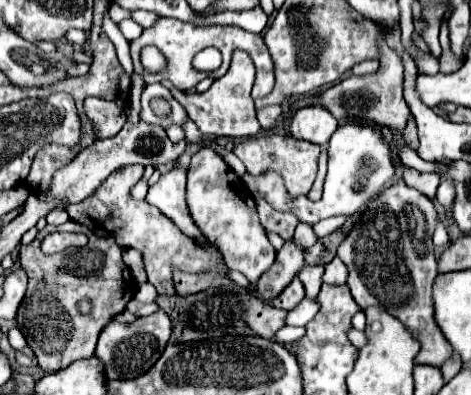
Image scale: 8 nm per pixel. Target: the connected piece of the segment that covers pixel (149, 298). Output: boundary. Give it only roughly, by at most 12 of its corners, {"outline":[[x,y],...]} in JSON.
{"outline":[[149,282],[139,284],[135,298],[155,302],[157,290]]}

